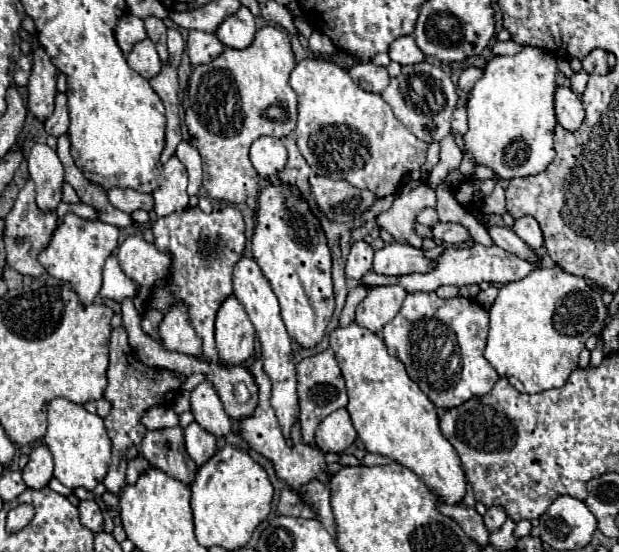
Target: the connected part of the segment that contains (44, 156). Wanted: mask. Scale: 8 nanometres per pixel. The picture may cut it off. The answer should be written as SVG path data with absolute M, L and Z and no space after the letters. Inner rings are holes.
M35 145L29 153L29 175L35 181L37 205L43 211L55 209L61 201L63 165L49 145Z

